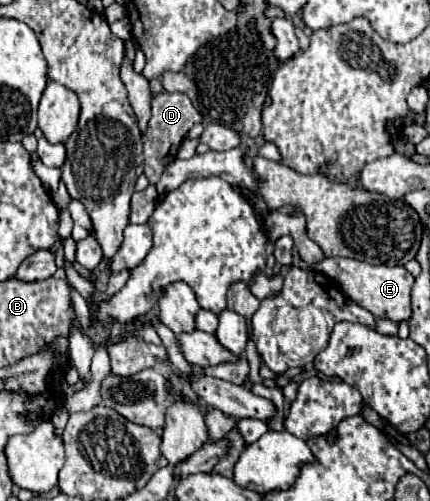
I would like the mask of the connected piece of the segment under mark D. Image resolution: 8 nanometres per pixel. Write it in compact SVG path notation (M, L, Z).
M161 92L155 94L151 100L151 120L143 134L143 150L145 150L145 176L151 184L157 184L165 166L177 158L177 150L187 136L187 132L193 128L193 124L201 122L203 116L195 110L191 100L185 94L169 94Z

